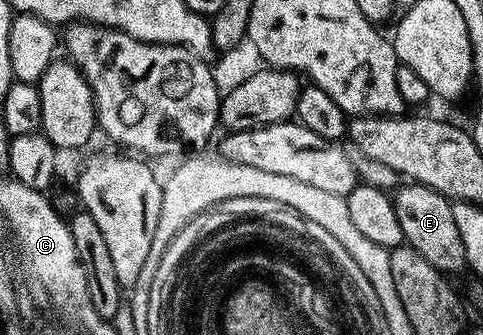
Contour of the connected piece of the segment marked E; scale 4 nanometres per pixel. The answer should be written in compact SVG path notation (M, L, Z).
M402 184L393 191L392 199L396 208L396 216L400 219L400 228L404 228L405 245L411 250L420 252L428 264L432 264L443 275L458 274L467 269L464 244L452 216L451 199L445 198L427 186Z

